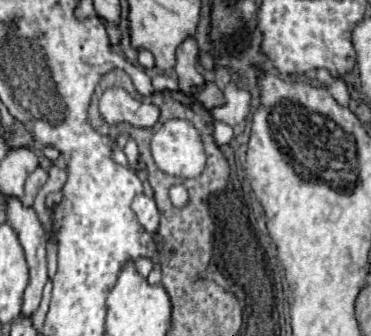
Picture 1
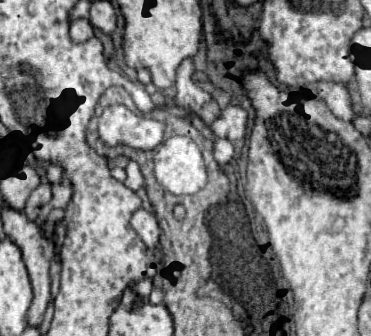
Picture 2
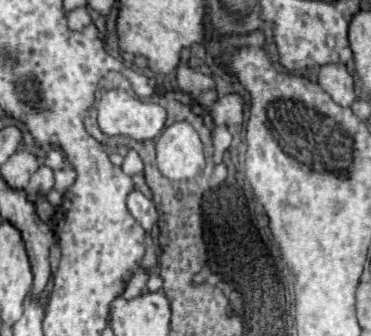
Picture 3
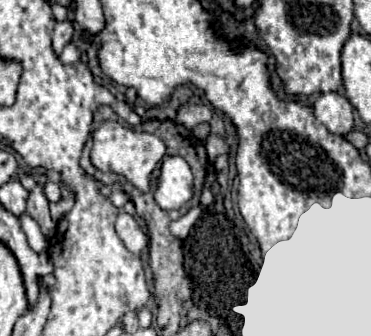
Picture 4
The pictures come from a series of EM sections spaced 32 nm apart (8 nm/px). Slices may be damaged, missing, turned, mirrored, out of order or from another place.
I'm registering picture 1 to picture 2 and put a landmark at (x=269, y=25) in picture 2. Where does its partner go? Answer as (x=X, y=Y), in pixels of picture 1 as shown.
(x=271, y=10)

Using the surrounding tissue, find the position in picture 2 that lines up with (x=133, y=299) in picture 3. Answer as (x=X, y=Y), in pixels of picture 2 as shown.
(x=134, y=314)

